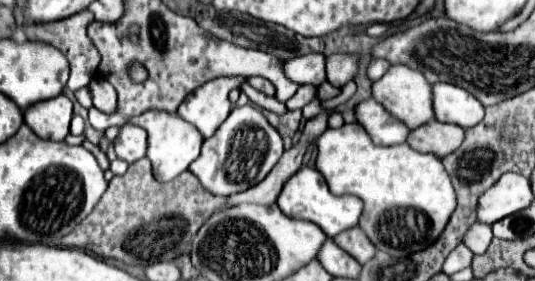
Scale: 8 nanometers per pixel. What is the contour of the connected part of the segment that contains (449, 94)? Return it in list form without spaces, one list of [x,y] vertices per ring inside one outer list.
[[[432,84],[432,100],[440,122],[470,128],[484,118],[484,106],[468,90],[454,84]]]

